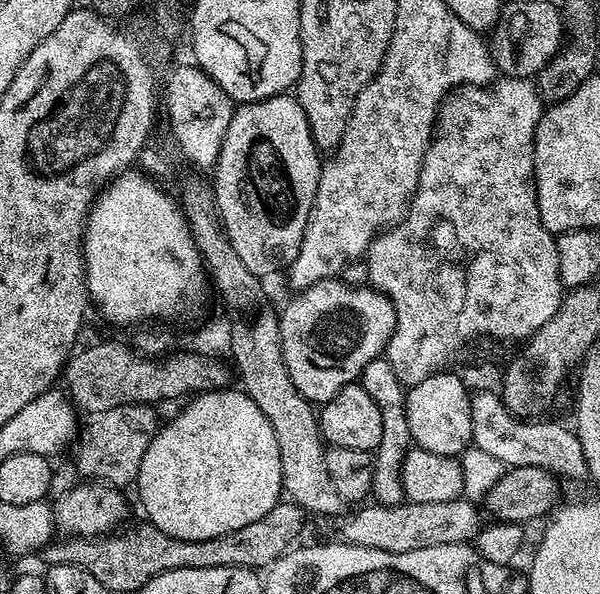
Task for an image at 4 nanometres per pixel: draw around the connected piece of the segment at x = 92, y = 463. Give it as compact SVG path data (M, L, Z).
M126 405L113 407L113 411L90 418L88 425L82 426L77 437L75 465L80 478L101 481L104 485L124 487L139 476L141 459L149 451L149 443L161 428L161 420L151 405Z

